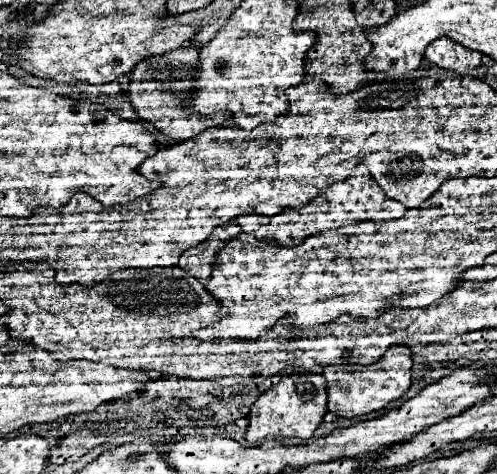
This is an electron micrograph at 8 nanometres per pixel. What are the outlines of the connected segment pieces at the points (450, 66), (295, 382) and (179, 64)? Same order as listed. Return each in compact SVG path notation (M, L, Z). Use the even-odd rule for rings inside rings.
M441 37L433 41L427 51L425 59L431 61L435 67L453 71L455 75L471 75L475 67L481 65L481 53L465 49L463 45L457 45L449 37Z
M303 373L303 375L287 375L281 377L277 385L269 391L259 395L259 399L251 405L249 413L249 427L247 427L247 441L251 445L261 443L265 437L297 437L297 439L311 439L313 431L323 421L327 413L327 391L323 375Z
M181 47L177 51L163 53L161 57L149 57L149 61L141 61L137 69L131 73L131 79L145 79L145 81L187 79L195 59L197 59L197 47Z

